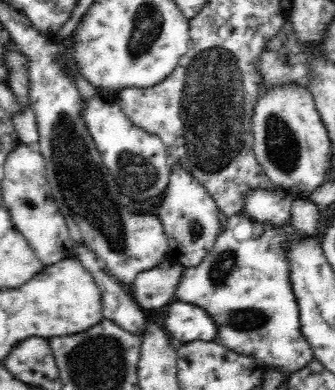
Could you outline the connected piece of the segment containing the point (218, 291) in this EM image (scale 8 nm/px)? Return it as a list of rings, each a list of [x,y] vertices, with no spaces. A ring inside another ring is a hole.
[[[243,210],[227,217],[221,234],[204,260],[195,267],[185,267],[176,290],[178,301],[188,300],[190,304],[201,305],[218,324],[218,342],[229,345],[234,352],[244,352],[256,358],[258,364],[274,371],[292,374],[306,366],[314,366],[314,355],[309,340],[301,331],[301,312],[294,295],[292,283],[292,246],[305,243],[310,237],[294,229],[291,219],[277,224],[276,221],[254,220]]]

